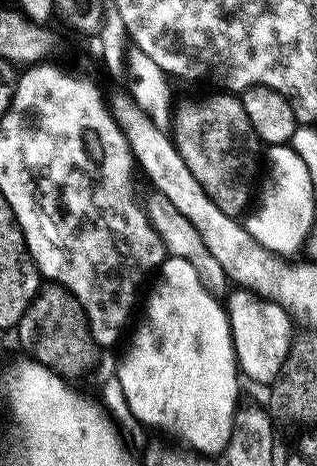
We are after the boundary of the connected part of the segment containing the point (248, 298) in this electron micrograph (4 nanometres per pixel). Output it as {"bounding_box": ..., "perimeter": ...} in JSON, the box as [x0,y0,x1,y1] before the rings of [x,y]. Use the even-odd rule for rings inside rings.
{"bounding_box":[227,290,295,385],"perimeter":[[[233,290],[227,300],[227,315],[229,318],[229,335],[233,337],[233,355],[237,357],[237,366],[242,377],[254,380],[257,384],[272,385],[273,381],[281,375],[281,367],[289,356],[289,347],[295,339],[293,332],[294,321],[278,304],[256,296],[253,292]]]}

